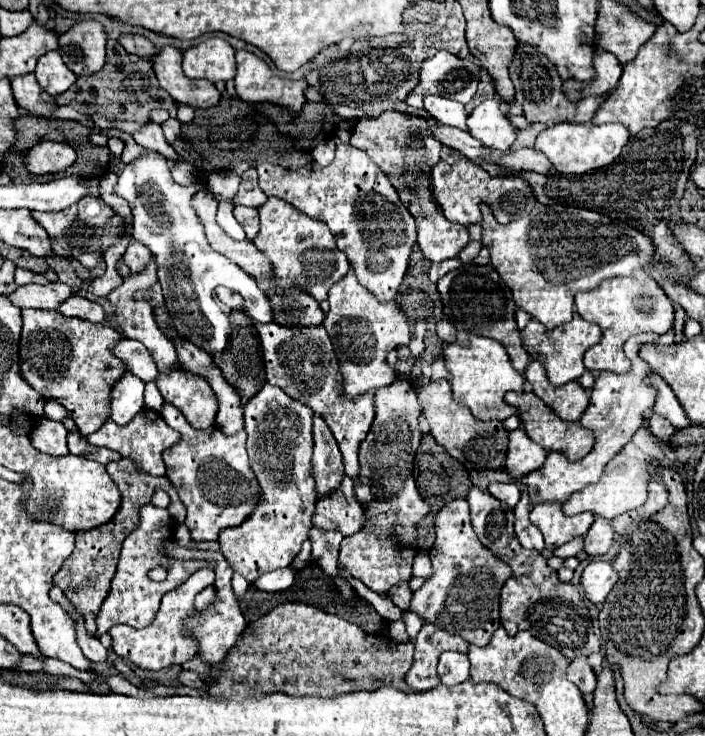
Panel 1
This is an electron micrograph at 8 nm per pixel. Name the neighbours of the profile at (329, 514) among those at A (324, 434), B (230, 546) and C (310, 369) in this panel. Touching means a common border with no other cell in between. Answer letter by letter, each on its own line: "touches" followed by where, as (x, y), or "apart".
A: touches (334, 492)
B: touches (314, 511)
C: touches (354, 490)

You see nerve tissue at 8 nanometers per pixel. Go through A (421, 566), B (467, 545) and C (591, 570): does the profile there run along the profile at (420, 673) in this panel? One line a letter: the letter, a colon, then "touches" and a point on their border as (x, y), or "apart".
A: apart
B: touches (447, 631)
C: apart

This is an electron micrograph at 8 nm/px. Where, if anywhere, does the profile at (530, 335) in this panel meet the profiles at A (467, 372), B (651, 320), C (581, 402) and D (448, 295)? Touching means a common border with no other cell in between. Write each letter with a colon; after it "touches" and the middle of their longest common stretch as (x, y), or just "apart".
A: apart
B: touches (595, 343)
C: touches (548, 376)
D: touches (522, 345)

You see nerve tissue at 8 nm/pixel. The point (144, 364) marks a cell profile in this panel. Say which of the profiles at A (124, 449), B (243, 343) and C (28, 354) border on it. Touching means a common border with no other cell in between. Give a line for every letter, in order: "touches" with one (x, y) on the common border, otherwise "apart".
A: apart
B: apart
C: touches (118, 356)

